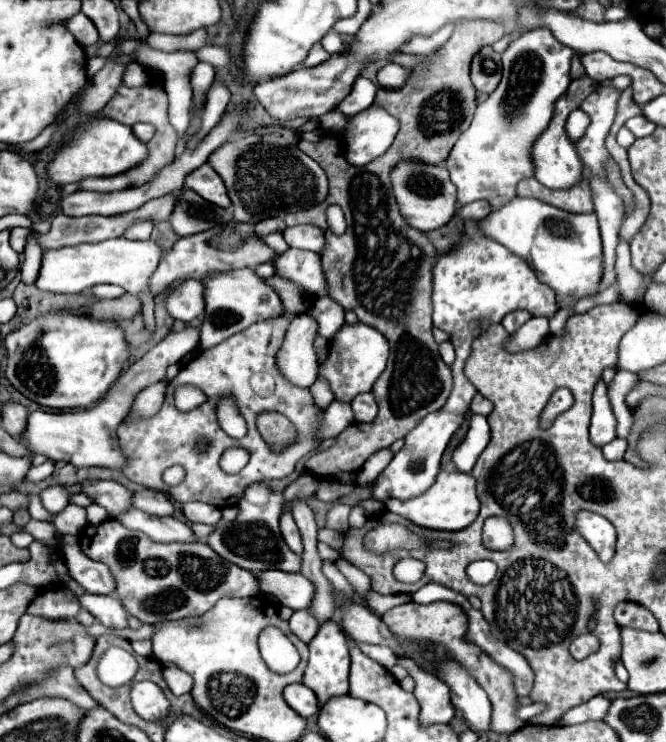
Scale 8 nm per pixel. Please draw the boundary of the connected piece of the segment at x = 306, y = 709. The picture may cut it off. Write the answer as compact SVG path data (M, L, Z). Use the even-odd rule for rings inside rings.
M290 684L284 688L284 700L290 708L294 708L300 716L308 718L320 710L316 694L304 684Z

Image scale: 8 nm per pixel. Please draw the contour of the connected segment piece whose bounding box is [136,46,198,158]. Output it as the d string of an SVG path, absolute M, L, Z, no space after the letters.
M140 46L136 50L136 60L146 60L144 64L152 70L158 70L162 72L164 76L164 90L168 94L168 100L170 100L170 110L168 110L168 116L170 116L170 124L174 126L174 130L178 132L178 144L176 144L176 158L182 156L184 148L186 148L186 138L188 138L188 126L190 126L190 108L192 108L192 88L190 88L190 74L196 66L196 56L194 52L174 52L174 54L166 54L166 52L160 52L160 50L152 50L148 46Z

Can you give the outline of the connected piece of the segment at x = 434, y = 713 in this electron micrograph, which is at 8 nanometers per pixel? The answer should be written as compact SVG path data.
M398 660L398 664L404 666L416 682L414 696L422 708L420 722L424 726L438 724L438 722L444 722L444 724L452 722L454 706L448 698L448 688L444 686L444 682L440 682L438 678L432 678L432 674L424 670L418 670L412 660Z

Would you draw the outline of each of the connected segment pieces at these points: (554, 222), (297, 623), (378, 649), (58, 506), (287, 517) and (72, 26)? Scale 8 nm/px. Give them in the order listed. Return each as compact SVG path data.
M516 196L502 210L480 220L480 228L532 266L538 280L556 292L558 308L570 308L578 300L600 292L602 240L594 214L570 214L536 198Z
M298 610L290 616L290 628L300 640L304 640L308 644L316 636L316 632L320 628L320 622L308 610L302 610L302 612Z
M358 644L360 648L364 648L364 654L368 654L372 660L380 662L384 668L392 668L396 664L396 656L392 654L392 650L388 650L386 646L368 646L368 644Z
M72 484L72 486L50 486L40 496L42 496L44 506L54 506L54 510L50 510L50 512L52 514L58 514L58 512L62 512L68 506L70 496L72 494L78 494L78 492L82 492L82 486L80 484Z
M286 512L282 518L280 518L280 532L282 532L282 538L284 542L290 546L292 552L296 552L298 556L304 552L304 546L302 546L302 538L300 538L300 530L292 518L290 512Z
M78 12L74 18L70 18L66 22L66 26L68 26L68 30L72 30L72 34L76 36L76 40L82 46L90 46L90 44L98 42L98 30L96 30L94 22L86 14Z

